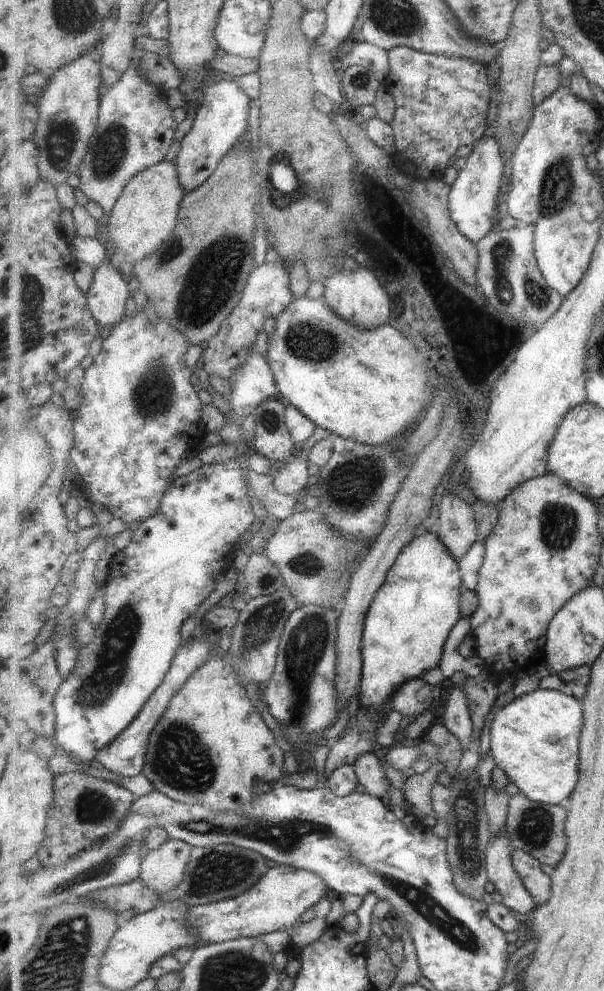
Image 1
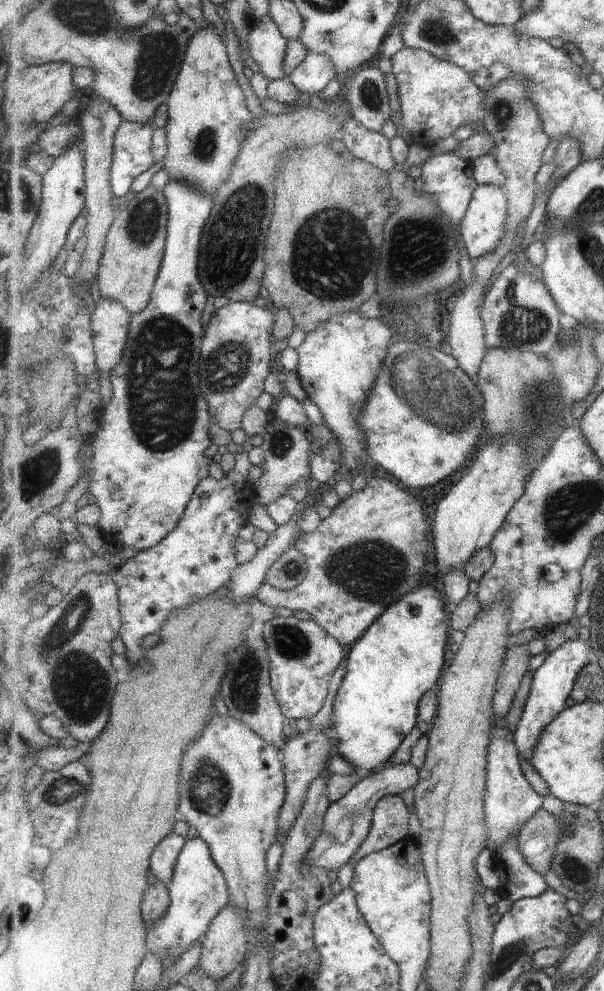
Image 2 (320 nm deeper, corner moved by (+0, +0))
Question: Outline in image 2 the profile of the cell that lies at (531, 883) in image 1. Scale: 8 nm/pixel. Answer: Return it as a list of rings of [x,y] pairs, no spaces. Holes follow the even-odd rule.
[[[539,810],[529,824],[525,824],[518,837],[519,852],[525,856],[527,864],[531,868],[545,876],[552,870],[553,856],[555,848],[561,840],[563,834],[563,824],[559,822],[557,815],[554,816],[547,810]]]

